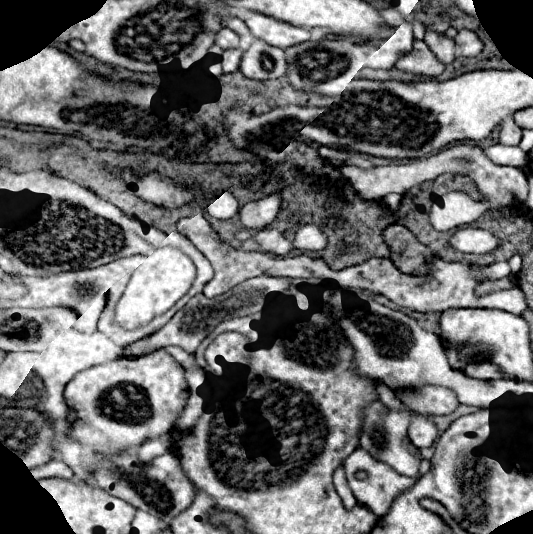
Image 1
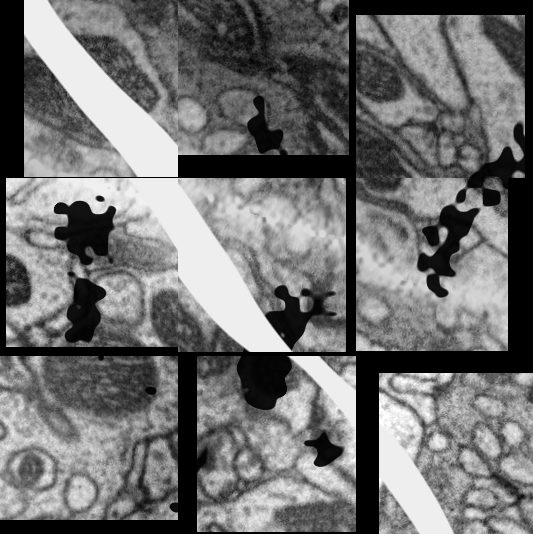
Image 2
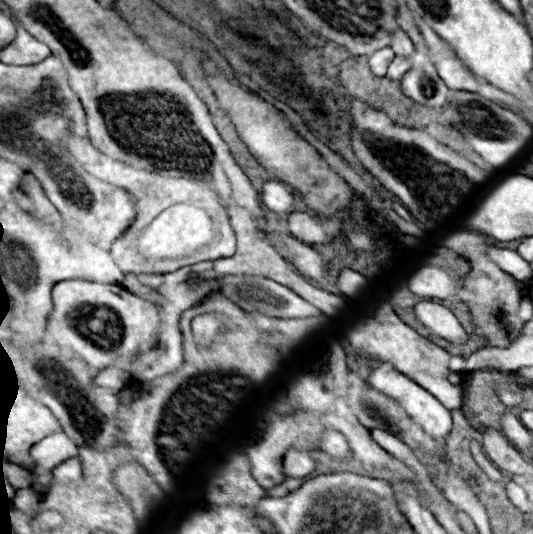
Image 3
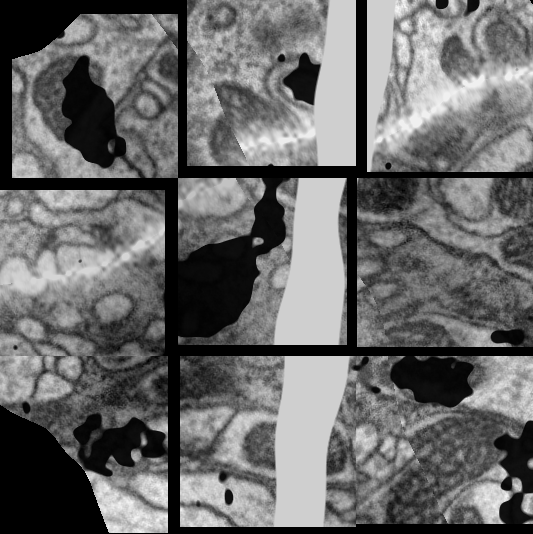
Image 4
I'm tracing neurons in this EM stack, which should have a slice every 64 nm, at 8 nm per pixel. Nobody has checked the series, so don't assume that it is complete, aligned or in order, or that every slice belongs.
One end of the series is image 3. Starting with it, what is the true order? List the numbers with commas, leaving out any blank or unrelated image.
3, 1, 2, 4

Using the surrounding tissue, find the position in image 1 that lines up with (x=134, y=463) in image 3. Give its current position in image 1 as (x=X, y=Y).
(x=206, y=501)

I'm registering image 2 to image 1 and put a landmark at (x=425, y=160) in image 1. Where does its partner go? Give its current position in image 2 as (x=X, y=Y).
(x=368, y=205)

